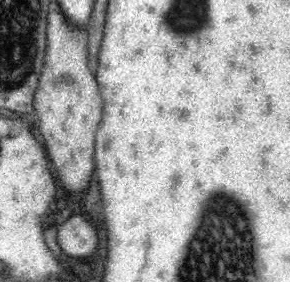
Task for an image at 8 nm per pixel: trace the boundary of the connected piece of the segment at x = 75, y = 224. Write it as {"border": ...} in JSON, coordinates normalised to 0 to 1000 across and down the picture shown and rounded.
{"border":[[[252,755],[210,798],[197,801],[193,862],[210,904],[293,911],[314,904],[334,876],[334,819],[300,762]]]}

